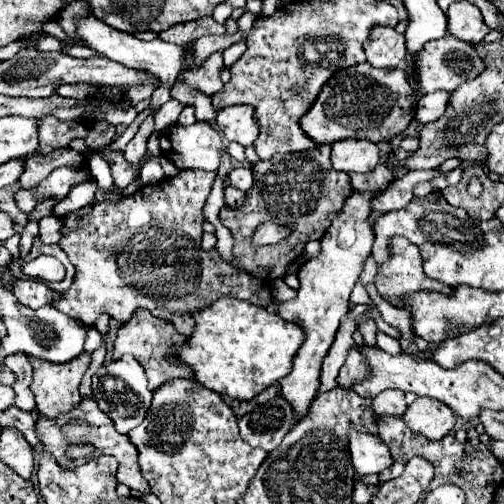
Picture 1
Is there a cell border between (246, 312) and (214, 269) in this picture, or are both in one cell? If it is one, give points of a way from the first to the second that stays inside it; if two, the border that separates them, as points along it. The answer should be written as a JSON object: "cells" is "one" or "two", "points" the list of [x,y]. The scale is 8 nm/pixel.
{"cells":"two","points":[[195,310],[210,306],[215,300],[223,296],[234,296],[238,299],[251,301],[253,304],[263,308],[273,309]]}

